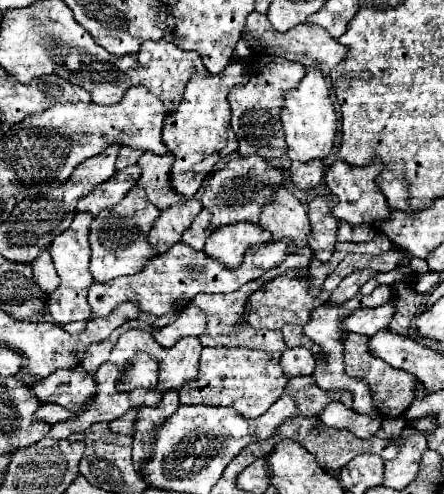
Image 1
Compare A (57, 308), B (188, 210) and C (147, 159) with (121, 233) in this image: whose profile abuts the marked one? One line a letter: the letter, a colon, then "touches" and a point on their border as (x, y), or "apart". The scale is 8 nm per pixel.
A: touches (90, 250)
B: touches (148, 234)
C: touches (147, 197)

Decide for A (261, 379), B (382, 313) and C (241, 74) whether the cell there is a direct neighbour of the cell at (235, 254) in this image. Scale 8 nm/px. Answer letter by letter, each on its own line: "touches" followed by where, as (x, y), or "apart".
A: apart
B: apart
C: apart

